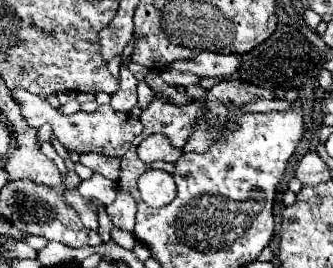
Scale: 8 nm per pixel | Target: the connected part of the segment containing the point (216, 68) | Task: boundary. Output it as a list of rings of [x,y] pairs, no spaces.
[[[200,53],[190,61],[174,61],[166,69],[176,69],[176,71],[190,71],[200,77],[218,77],[218,75],[232,75],[240,67],[240,55],[230,53],[230,55],[220,55],[220,53]]]

